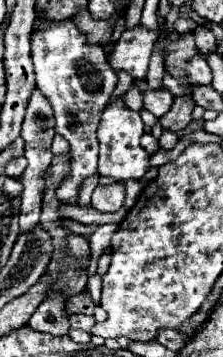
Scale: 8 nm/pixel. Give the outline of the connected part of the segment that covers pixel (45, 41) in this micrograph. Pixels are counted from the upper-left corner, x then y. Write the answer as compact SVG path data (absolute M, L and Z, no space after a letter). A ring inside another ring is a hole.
M35 17L31 35L31 57L35 65L37 89L47 97L55 115L55 133L71 145L71 177L57 189L57 197L67 203L77 203L79 189L85 177L97 173L97 125L107 101L117 85L117 75L107 63L103 47L87 43L87 37L71 25L71 19L49 21Z

